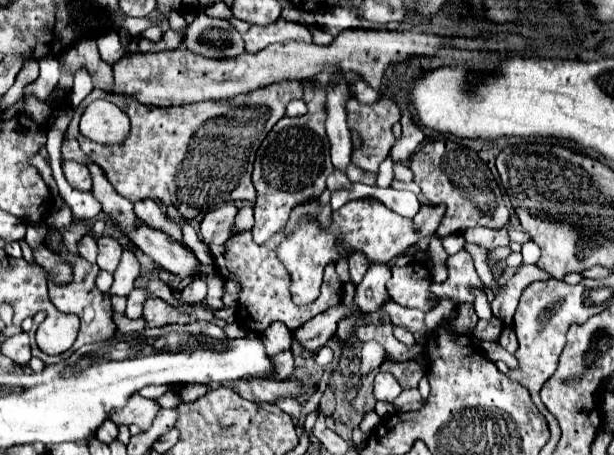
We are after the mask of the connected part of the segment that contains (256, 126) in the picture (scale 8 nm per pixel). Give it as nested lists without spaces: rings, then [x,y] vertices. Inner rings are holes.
[[[285,81],[285,83],[273,83],[261,89],[255,89],[245,95],[237,95],[227,101],[207,101],[207,103],[197,103],[197,105],[187,105],[187,107],[149,107],[143,103],[137,103],[135,99],[129,99],[129,95],[113,95],[105,93],[99,89],[93,89],[81,105],[75,109],[73,121],[67,129],[67,137],[77,139],[85,155],[97,163],[109,183],[113,183],[115,191],[123,195],[129,201],[143,201],[143,199],[161,199],[165,205],[175,205],[179,213],[191,221],[195,215],[201,211],[209,211],[221,203],[227,201],[255,201],[255,187],[251,183],[251,171],[253,171],[253,161],[255,153],[265,139],[265,135],[271,131],[271,127],[285,115],[285,107],[293,99],[303,99],[305,91],[299,81]],[[95,99],[105,99],[115,103],[121,111],[131,121],[131,131],[125,137],[125,143],[121,145],[101,145],[93,143],[91,139],[85,139],[79,133],[79,119],[83,111],[93,103]]]

